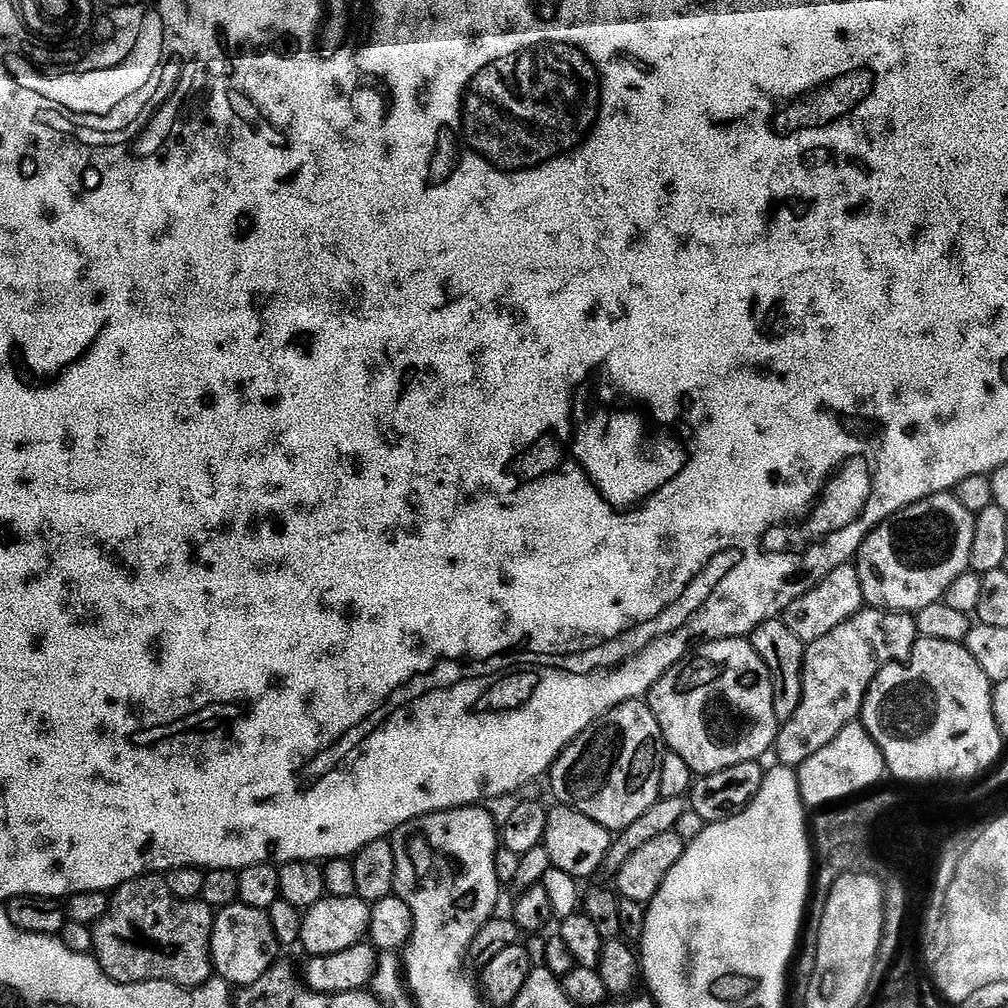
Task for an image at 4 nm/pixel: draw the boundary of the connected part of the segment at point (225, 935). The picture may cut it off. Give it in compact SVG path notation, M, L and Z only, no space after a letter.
M235 902L215 913L216 921L212 927L212 967L219 979L232 986L243 986L256 982L266 974L266 970L274 963L272 955L276 952L276 928L267 911L263 908L251 908L245 904Z

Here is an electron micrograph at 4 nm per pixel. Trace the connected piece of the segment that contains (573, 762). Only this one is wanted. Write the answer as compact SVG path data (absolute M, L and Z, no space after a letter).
M627 700L624 704L619 704L617 708L610 708L604 715L597 718L585 732L578 734L570 743L565 746L558 759L552 763L550 769L550 777L552 776L552 792L557 796L559 803L565 808L573 808L582 814L586 814L586 818L590 818L594 822L598 822L609 832L618 834L626 826L630 826L630 822L635 822L637 818L642 818L642 814L646 814L646 810L650 810L650 806L654 806L654 802L658 799L659 778L656 774L658 768L658 751L656 752L656 744L660 740L660 727L654 718L654 714L650 710L650 706L643 700Z

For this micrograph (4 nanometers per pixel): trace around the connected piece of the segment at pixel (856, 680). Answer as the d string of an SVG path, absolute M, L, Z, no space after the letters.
M864 606L848 621L809 643L804 650L798 710L790 719L783 721L776 734L774 756L780 759L777 761L784 766L799 766L810 758L810 754L818 754L826 742L834 742L836 735L861 715L868 688L876 675L886 665L909 656L917 639L915 615Z

